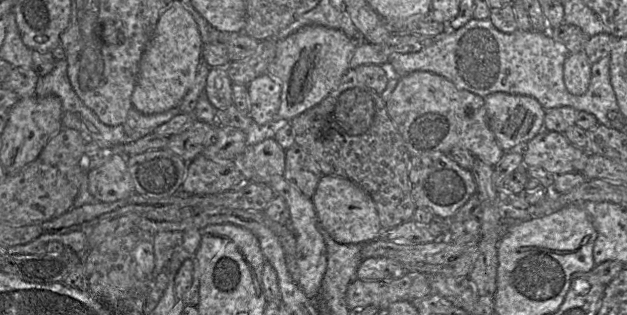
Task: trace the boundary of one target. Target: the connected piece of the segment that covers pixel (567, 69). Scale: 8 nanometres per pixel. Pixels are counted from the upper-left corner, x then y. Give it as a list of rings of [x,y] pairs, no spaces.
[[[584,51],[569,53],[565,63],[563,78],[565,87],[573,95],[583,95],[590,83],[591,66]]]

